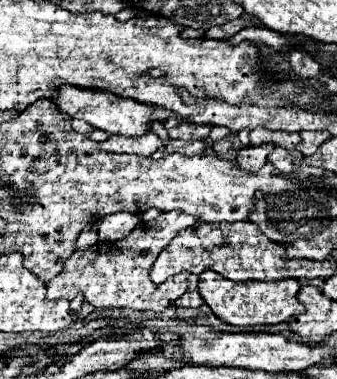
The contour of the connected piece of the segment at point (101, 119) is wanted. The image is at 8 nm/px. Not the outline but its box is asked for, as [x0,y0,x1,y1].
[51,86,149,136]

